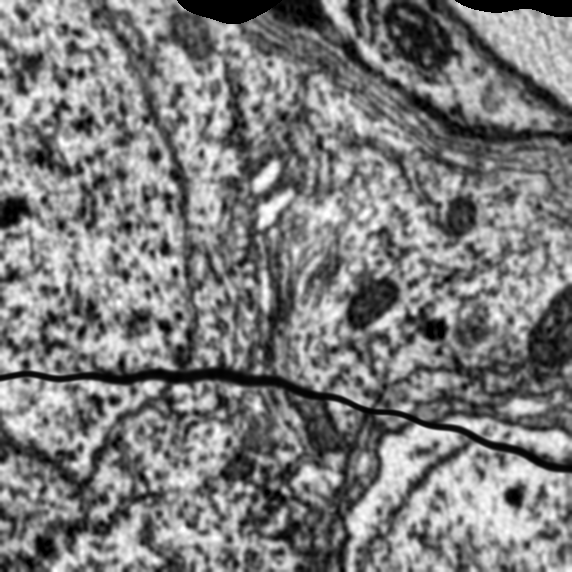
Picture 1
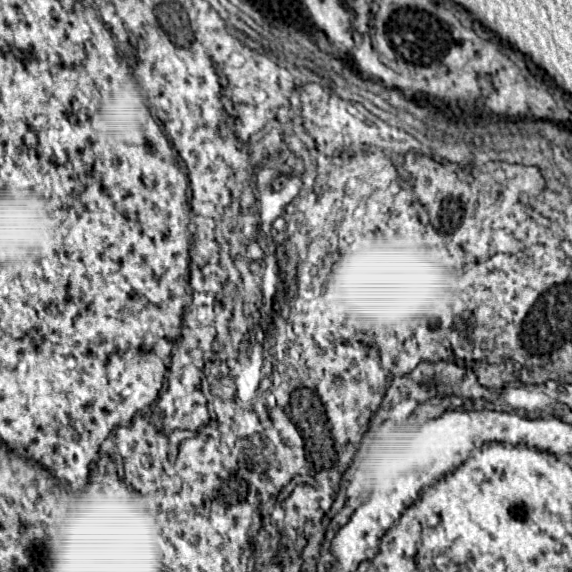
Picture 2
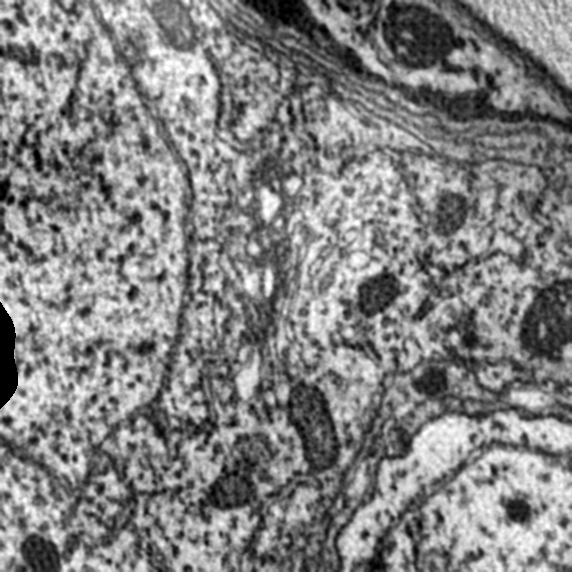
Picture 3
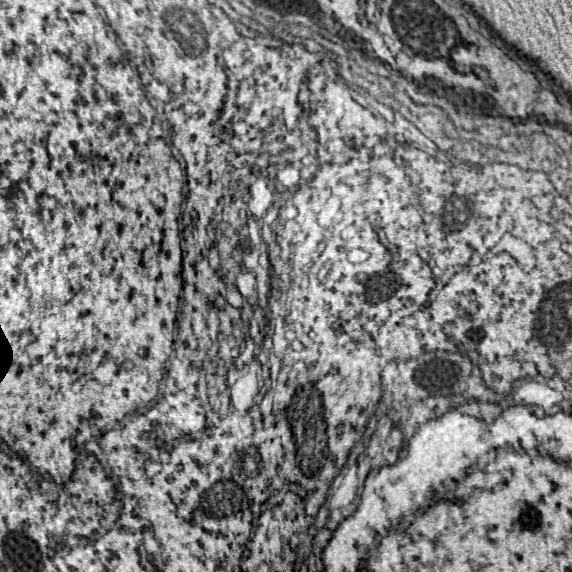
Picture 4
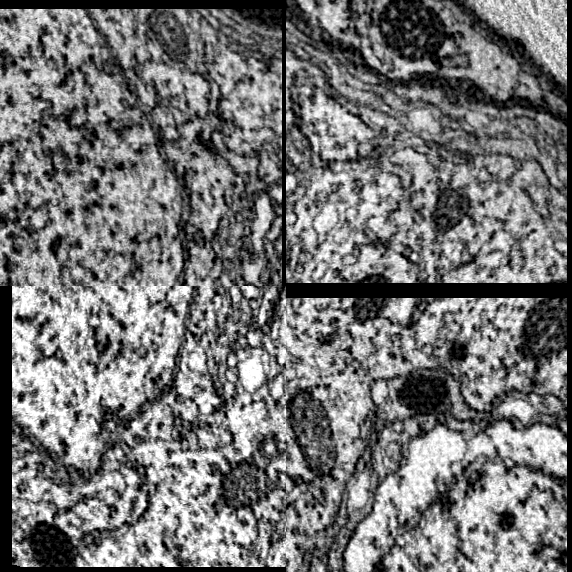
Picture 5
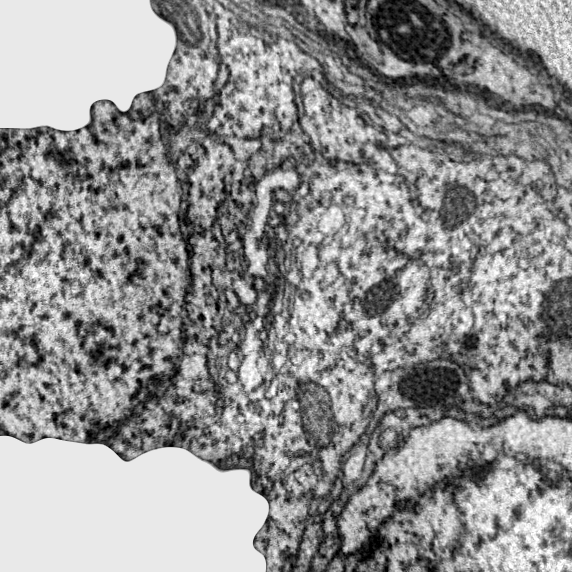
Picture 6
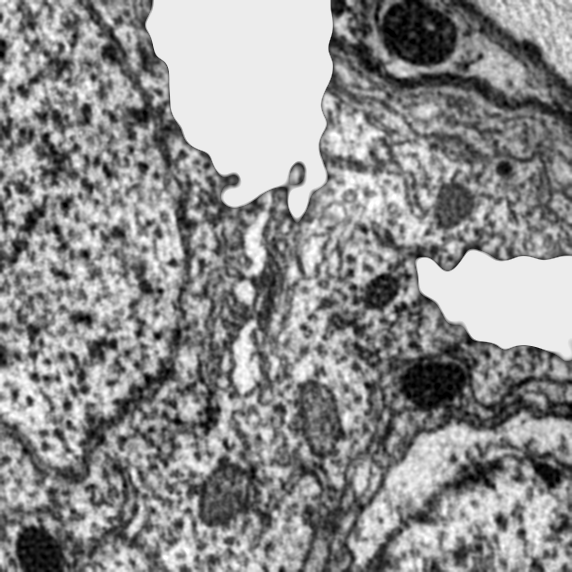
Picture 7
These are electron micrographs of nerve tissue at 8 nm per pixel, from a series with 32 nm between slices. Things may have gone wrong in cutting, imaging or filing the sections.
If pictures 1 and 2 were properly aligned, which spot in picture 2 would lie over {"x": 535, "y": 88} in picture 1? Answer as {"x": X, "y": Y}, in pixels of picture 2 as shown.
{"x": 534, "y": 67}

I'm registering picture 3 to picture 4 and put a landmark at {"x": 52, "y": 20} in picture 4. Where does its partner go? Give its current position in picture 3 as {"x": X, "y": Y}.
{"x": 50, "y": 22}

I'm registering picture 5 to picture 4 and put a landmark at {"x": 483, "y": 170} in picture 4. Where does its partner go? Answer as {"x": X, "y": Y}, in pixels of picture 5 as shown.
{"x": 474, "y": 163}

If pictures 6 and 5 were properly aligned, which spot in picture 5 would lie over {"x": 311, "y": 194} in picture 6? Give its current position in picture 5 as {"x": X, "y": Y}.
{"x": 308, "y": 194}

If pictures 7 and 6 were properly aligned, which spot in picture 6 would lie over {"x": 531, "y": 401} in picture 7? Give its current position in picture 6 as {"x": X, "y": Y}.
{"x": 529, "y": 404}

